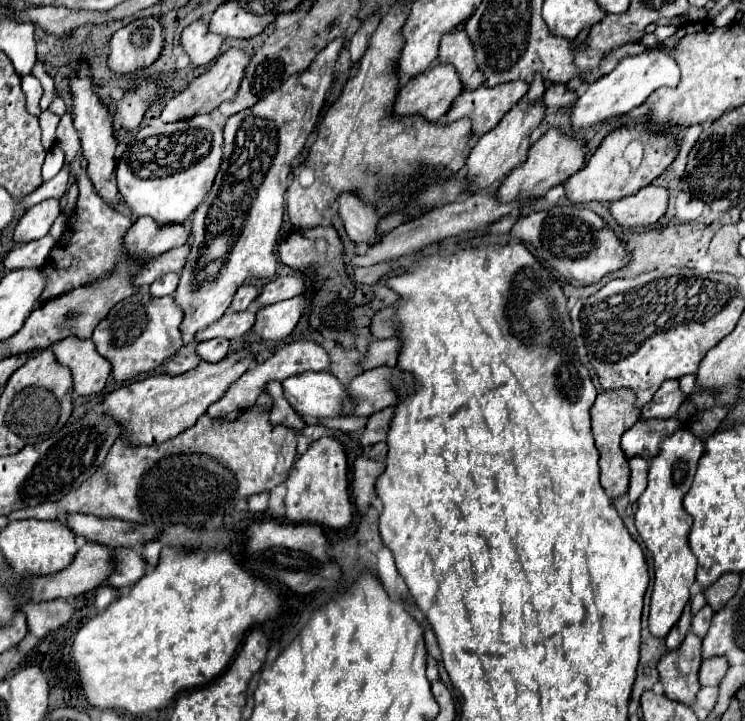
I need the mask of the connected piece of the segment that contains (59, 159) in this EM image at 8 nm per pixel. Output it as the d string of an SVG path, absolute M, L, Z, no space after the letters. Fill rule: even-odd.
M54 146L46 154L46 162L42 166L42 180L46 182L46 180L54 178L62 170L62 164L64 164L64 152L62 152L60 146Z

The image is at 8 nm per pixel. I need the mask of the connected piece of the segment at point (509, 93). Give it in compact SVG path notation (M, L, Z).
M510 82L504 86L486 88L480 86L472 92L462 92L452 108L444 114L442 122L452 124L462 118L470 118L472 122L472 142L478 140L488 130L496 128L506 112L514 108L522 100L522 96L528 92L526 82Z

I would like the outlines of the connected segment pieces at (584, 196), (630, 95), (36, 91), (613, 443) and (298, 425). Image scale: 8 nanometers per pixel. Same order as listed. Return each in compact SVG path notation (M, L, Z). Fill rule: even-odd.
M642 126L634 128L618 128L610 132L598 150L592 154L592 158L584 164L580 172L570 176L564 182L566 188L566 198L572 204L588 204L588 202L616 202L624 196L634 194L642 186L648 186L654 178L658 178L676 158L678 154L678 144L676 144L676 134L682 128L670 126L662 130L660 134L648 132Z
M646 50L644 54L624 58L610 74L606 74L606 76L598 78L596 82L592 82L588 86L588 90L578 96L578 100L572 108L572 114L570 114L570 126L576 132L580 128L590 128L592 124L606 122L614 116L628 114L636 106L640 106L656 88L676 86L678 80L680 80L680 70L678 70L676 62L664 52L658 52L658 50L648 52Z
M32 74L26 75L21 80L21 88L26 95L26 107L28 112L34 116L40 116L40 100L43 95L43 88L40 81Z
M624 388L604 390L598 394L598 398L590 410L592 432L594 432L596 448L600 452L600 484L610 496L622 496L628 490L630 468L628 468L628 460L624 458L622 448L620 448L620 436L640 420L640 408L634 406L634 400L636 400L636 394L632 390L624 390Z
M270 382L266 386L266 390L270 392L272 396L272 402L274 402L274 408L270 412L270 422L272 424L284 424L288 428L294 428L294 430L302 430L306 426L306 422L302 420L300 414L296 414L292 410L292 406L288 404L288 400L284 398L284 392L282 392L282 384L278 382Z

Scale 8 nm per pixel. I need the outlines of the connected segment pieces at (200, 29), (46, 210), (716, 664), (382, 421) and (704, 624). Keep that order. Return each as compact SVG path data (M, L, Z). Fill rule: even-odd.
M204 18L194 20L188 28L182 30L182 48L188 52L194 66L204 66L220 54L222 36L210 32Z
M54 198L28 208L26 214L16 224L14 242L24 244L24 242L44 238L50 232L52 224L58 216L60 216L60 206L58 206L58 200L54 200Z
M722 656L708 658L700 666L700 684L702 686L718 686L728 672L728 660Z
M386 408L386 410L374 412L368 418L368 424L366 424L364 434L360 438L360 444L362 446L372 446L376 442L384 442L386 436L388 436L388 430L390 430L392 416L394 416L394 408Z
M708 604L694 616L694 620L692 620L692 632L694 632L698 638L704 638L704 636L708 634L712 616L714 616L714 610L712 610Z

